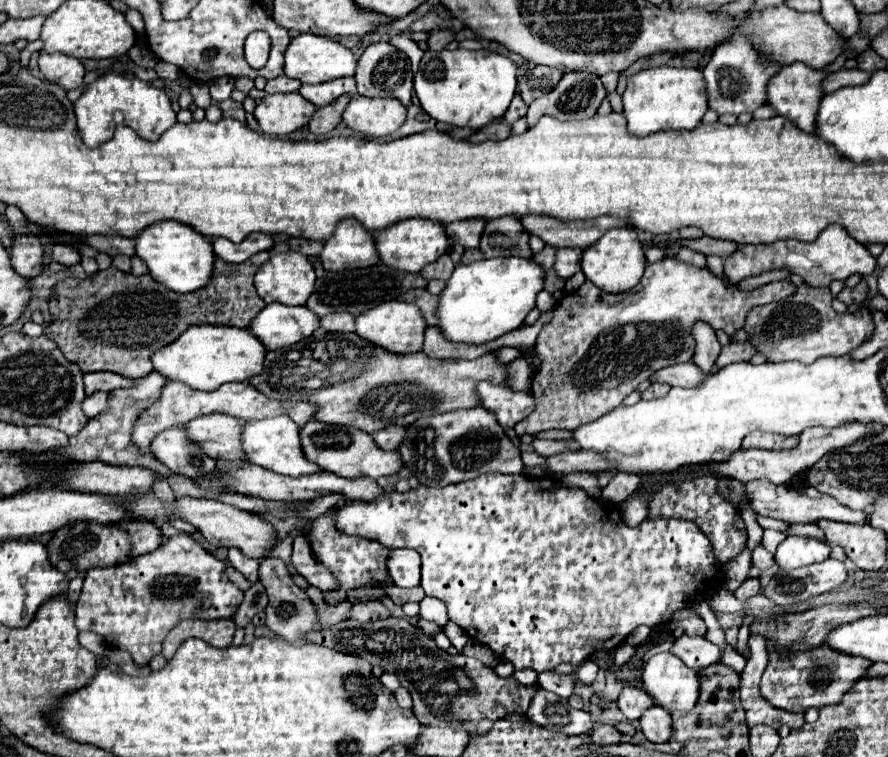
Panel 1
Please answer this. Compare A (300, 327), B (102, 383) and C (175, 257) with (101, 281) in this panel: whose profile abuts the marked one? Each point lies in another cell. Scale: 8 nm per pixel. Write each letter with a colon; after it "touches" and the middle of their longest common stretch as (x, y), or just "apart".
A: touches (255, 315)
B: touches (111, 371)
C: touches (182, 292)

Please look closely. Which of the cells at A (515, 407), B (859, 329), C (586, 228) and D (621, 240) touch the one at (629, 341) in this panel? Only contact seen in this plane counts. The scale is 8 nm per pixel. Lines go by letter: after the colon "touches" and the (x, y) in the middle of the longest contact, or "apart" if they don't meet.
A: touches (530, 412)
B: touches (766, 303)
C: apart
D: touches (617, 291)

